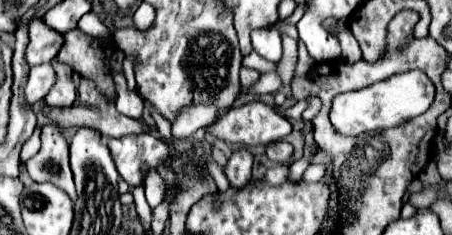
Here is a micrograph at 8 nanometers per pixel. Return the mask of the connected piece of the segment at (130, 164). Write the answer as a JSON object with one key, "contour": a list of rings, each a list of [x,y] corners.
{"contour":[[[150,133],[110,139],[108,149],[120,177],[128,185],[140,185],[144,181],[142,167],[148,165],[148,169],[156,169],[158,163],[166,157],[166,153],[170,153],[170,147]]]}

